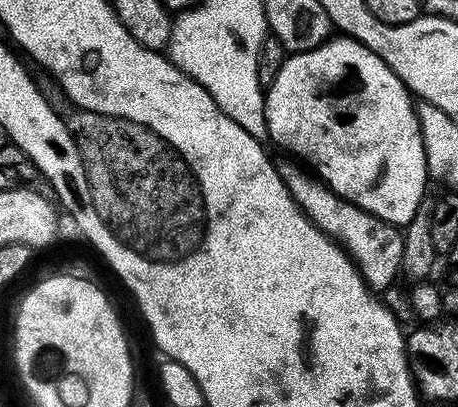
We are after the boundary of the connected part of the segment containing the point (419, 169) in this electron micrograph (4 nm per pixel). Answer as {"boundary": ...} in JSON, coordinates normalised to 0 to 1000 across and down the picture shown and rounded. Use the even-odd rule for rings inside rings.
{"boundary":[[[723,91],[716,93],[712,106],[683,118],[681,125],[635,130],[620,143],[605,189],[590,214],[581,216],[574,265],[579,268],[579,297],[583,300],[583,329],[590,349],[596,346],[605,359],[620,361],[635,378],[629,383],[675,396],[679,400],[675,403],[677,418],[705,452],[721,459],[742,489],[758,489],[771,504],[821,528],[832,543],[880,563],[889,548],[902,543],[904,526],[910,523],[913,509],[934,477],[932,450],[937,452],[932,388],[924,366],[924,332],[915,324],[908,260],[902,253],[897,258],[897,251],[902,251],[902,236],[891,224],[889,211],[871,197],[867,179],[858,179],[858,170],[849,170],[849,160],[841,160],[841,150],[832,150],[832,140],[823,140],[823,130],[814,130],[797,111],[779,103],[777,96]]]}

